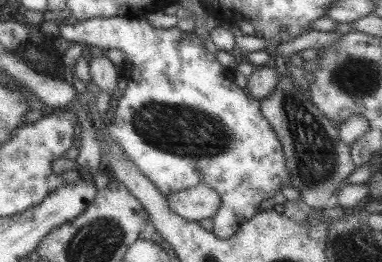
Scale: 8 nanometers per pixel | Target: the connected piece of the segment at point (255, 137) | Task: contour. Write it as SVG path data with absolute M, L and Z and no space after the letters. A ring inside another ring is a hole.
M115 16L58 26L63 39L103 50L118 48L126 54L127 62L133 64L124 96L114 101L114 116L104 128L96 130L103 154L110 150L110 144L118 144L124 156L163 196L201 183L216 190L220 207L212 219L213 232L218 238L233 237L240 224L256 214L262 200L273 198L283 185L289 185L281 143L263 116L260 101L247 96L235 84L233 73L217 60L215 49L209 50L195 32L182 32L178 27L154 28L145 16Z

